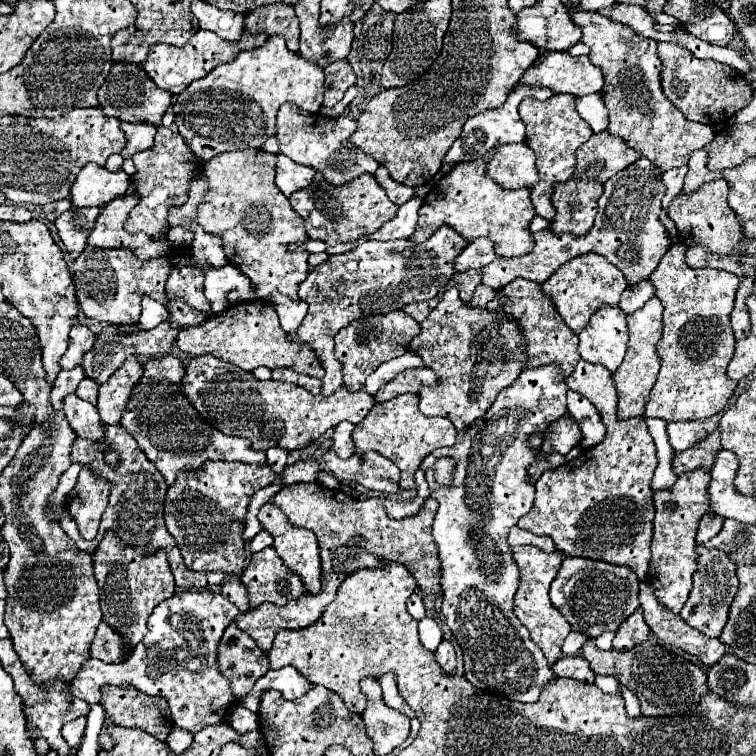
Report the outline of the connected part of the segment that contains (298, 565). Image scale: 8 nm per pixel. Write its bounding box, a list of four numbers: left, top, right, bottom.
[258,503,322,593]

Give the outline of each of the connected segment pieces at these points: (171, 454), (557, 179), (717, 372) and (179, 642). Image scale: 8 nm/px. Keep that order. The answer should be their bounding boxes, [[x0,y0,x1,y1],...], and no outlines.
[[120,355,266,485],[520,95,592,221],[644,241,738,421],[70,591,312,733]]

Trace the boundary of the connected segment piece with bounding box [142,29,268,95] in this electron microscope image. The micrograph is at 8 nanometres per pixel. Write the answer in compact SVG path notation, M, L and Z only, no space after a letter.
M200 29L184 47L172 47L172 45L164 45L164 43L156 43L150 47L146 61L142 63L142 69L148 73L148 77L160 87L166 89L174 95L178 95L180 91L184 91L192 81L206 77L214 67L222 65L222 63L230 63L232 59L236 59L236 55L240 51L250 51L260 47L268 37L262 35L250 35L250 33L242 33L242 41L238 43L228 43L222 41L216 33L212 31L204 31Z

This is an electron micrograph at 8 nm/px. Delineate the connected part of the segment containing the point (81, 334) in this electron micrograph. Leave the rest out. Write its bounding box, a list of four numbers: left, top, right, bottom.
[60,323,96,369]

